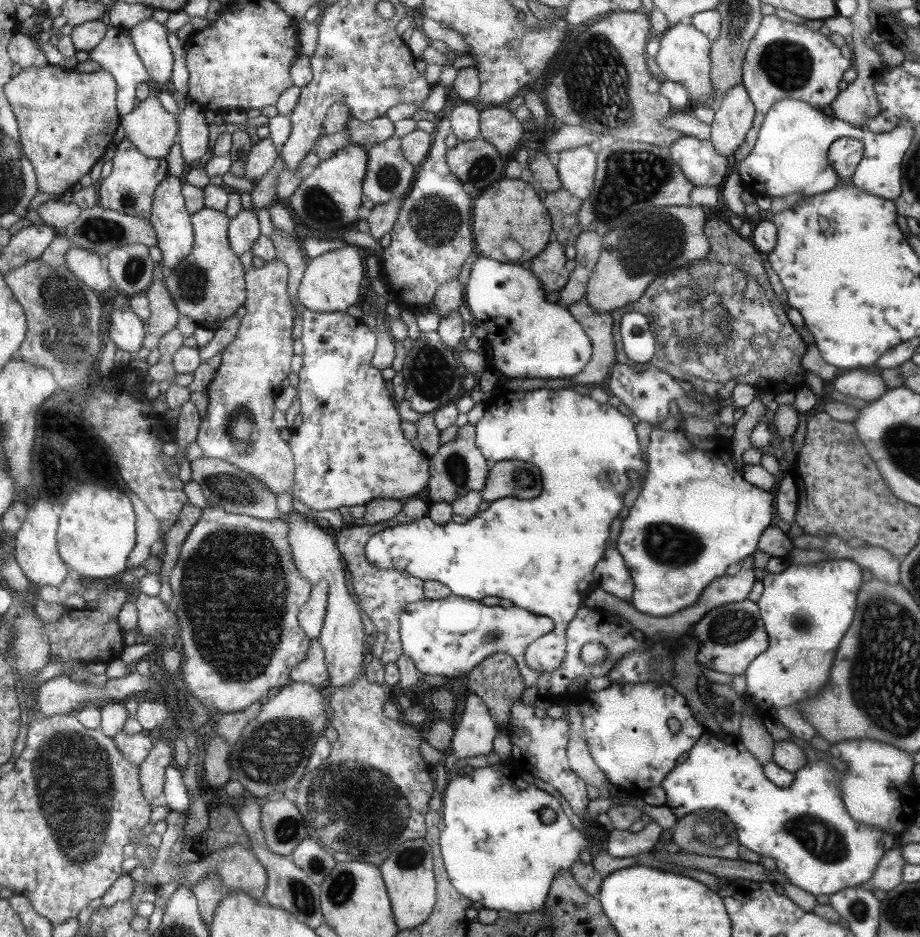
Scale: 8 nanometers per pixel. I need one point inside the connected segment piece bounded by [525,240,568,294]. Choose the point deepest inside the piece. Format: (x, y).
(548, 267)

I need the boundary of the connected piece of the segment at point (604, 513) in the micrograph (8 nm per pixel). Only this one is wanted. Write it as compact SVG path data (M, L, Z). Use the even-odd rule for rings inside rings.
M551 388L551 390L531 390L531 392L506 392L504 395L495 393L493 398L486 404L483 415L475 424L474 442L482 455L493 463L517 459L530 462L533 466L538 467L542 477L542 492L539 493L539 496L529 500L499 498L498 501L490 502L487 509L478 511L474 517L467 519L463 524L451 520L445 524L439 524L425 515L423 518L419 518L418 521L391 525L390 528L383 529L370 538L365 546L366 555L371 564L375 564L375 567L379 569L401 570L407 572L407 575L421 579L423 582L431 580L443 583L443 586L449 587L453 596L469 598L471 601L480 601L486 596L497 597L498 599L508 600L519 609L531 611L535 615L542 615L547 619L553 620L554 628L549 633L531 642L525 653L523 653L524 665L529 666L531 671L551 673L555 671L555 668L559 668L561 661L565 658L566 628L569 622L574 619L575 614L580 608L579 602L581 602L581 598L585 599L587 588L593 582L594 576L591 576L591 570L594 570L593 566L597 565L602 558L601 554L605 553L605 542L609 539L609 536L607 536L609 522L617 516L617 512L621 508L625 508L623 506L623 496L629 490L627 472L629 470L643 470L643 462L641 462L635 430L633 430L633 424L623 414L619 414L613 406L607 403L597 404L595 400L591 400L587 395L579 396L579 394L575 394L573 389L557 388L553 390Z

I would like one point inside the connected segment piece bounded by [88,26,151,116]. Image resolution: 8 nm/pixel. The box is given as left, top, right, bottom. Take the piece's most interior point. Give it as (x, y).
(116, 52)

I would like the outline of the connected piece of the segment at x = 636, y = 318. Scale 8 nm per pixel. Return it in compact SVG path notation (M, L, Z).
M627 312L620 318L619 334L622 351L633 362L647 362L656 349L649 323L640 312Z

